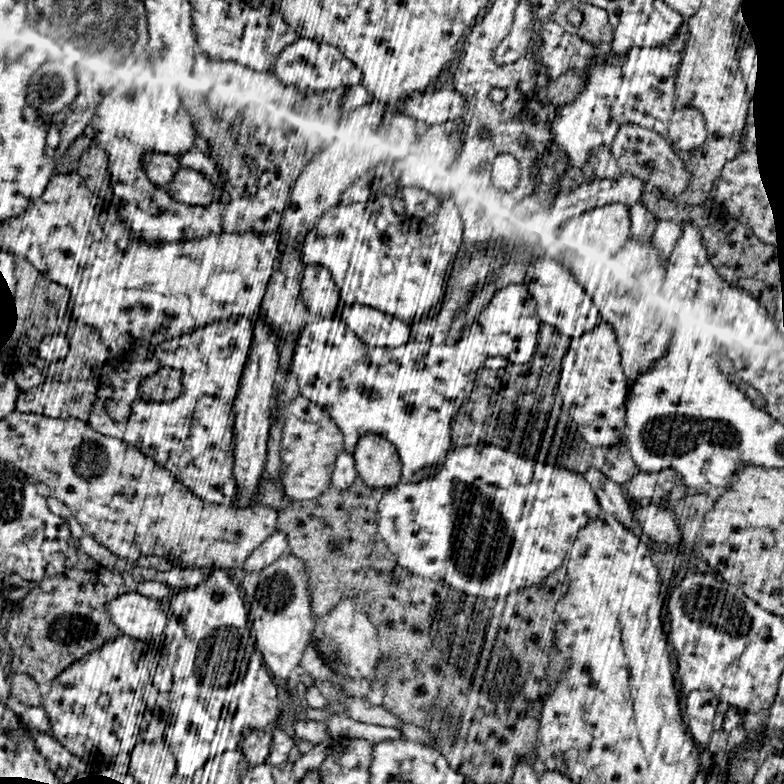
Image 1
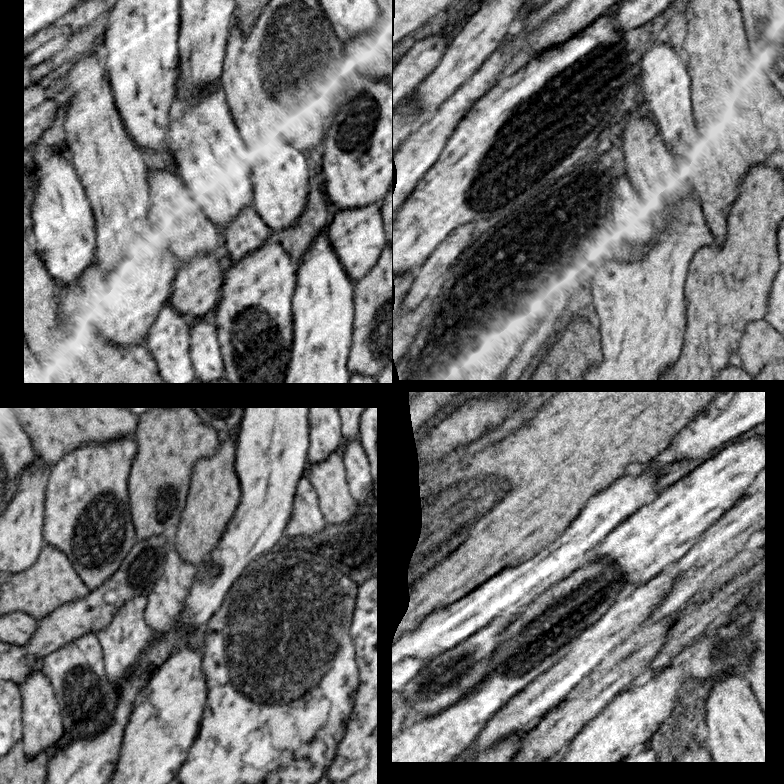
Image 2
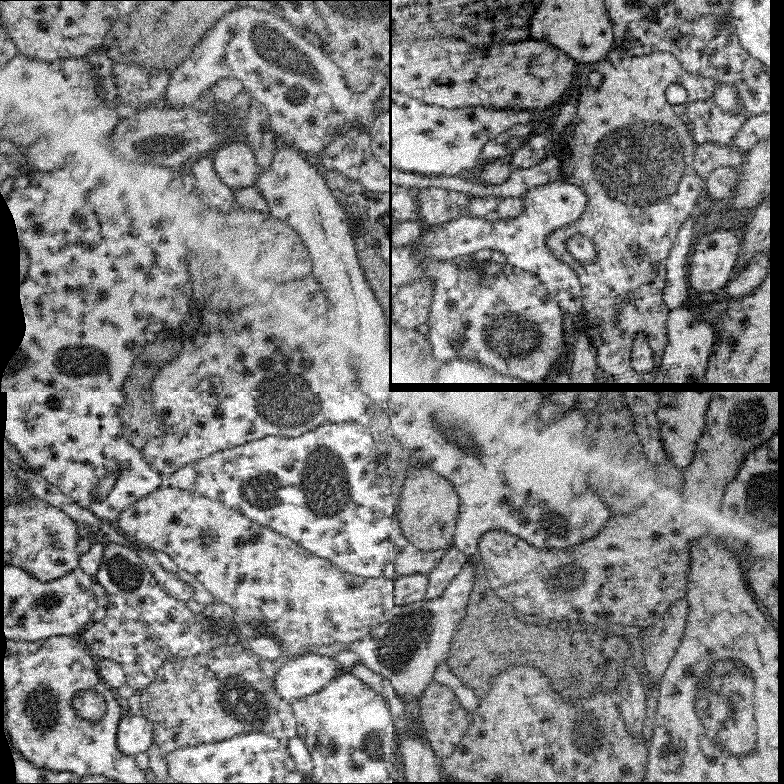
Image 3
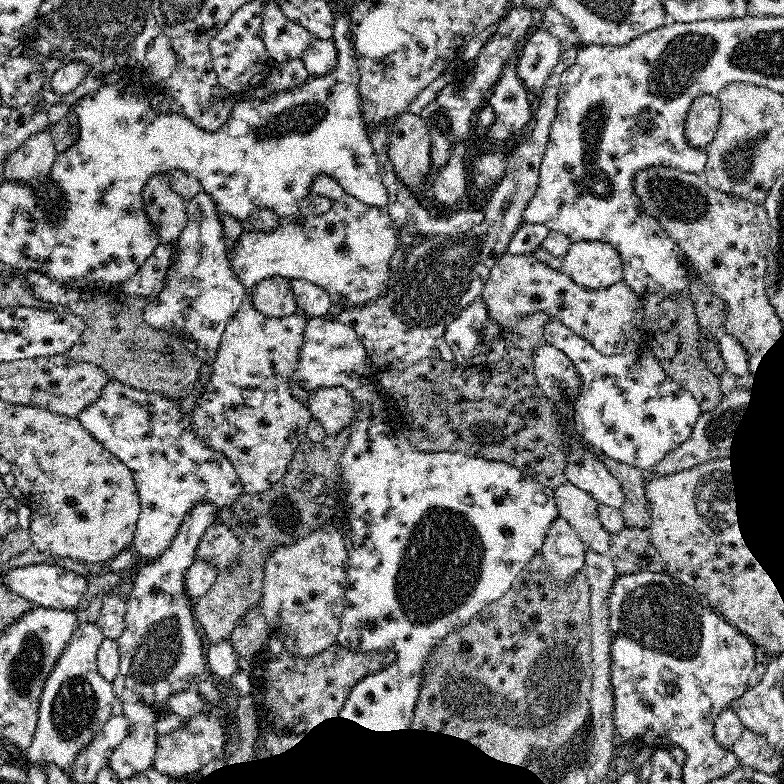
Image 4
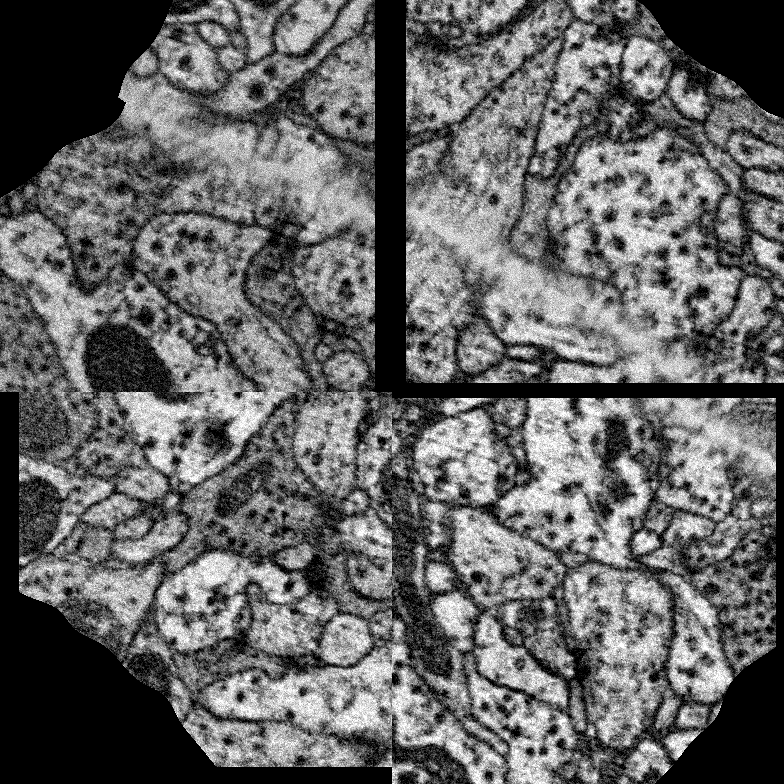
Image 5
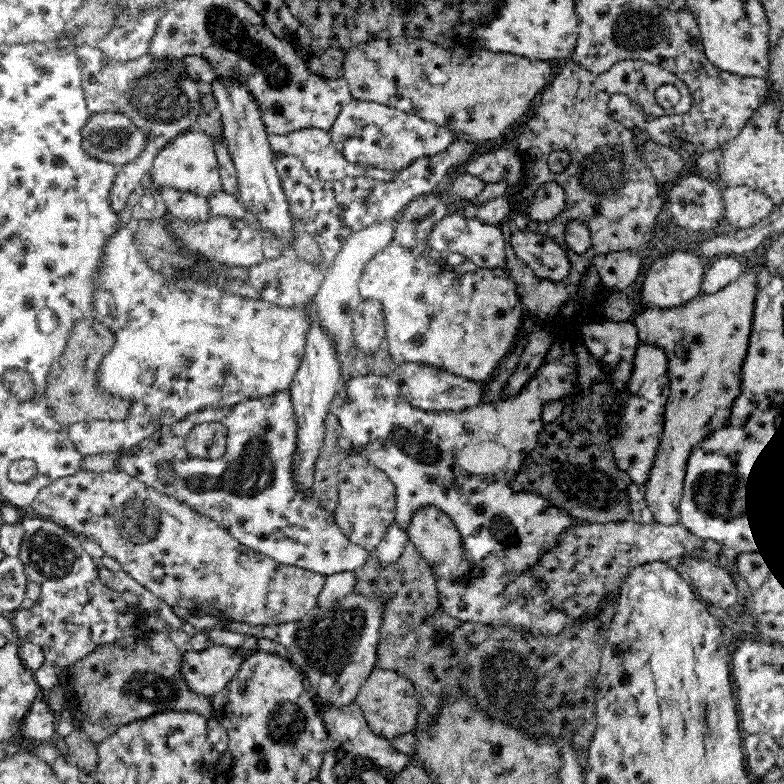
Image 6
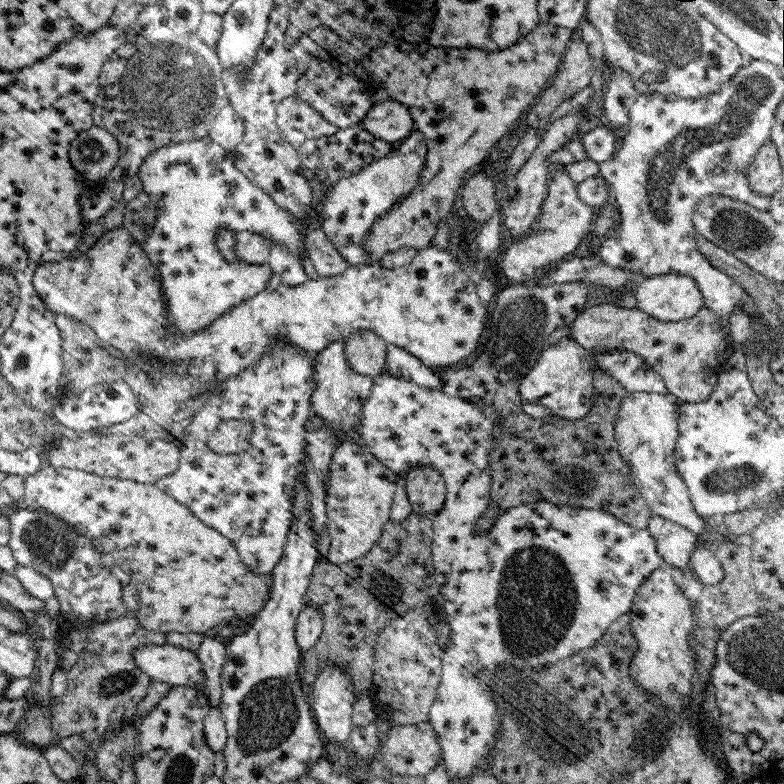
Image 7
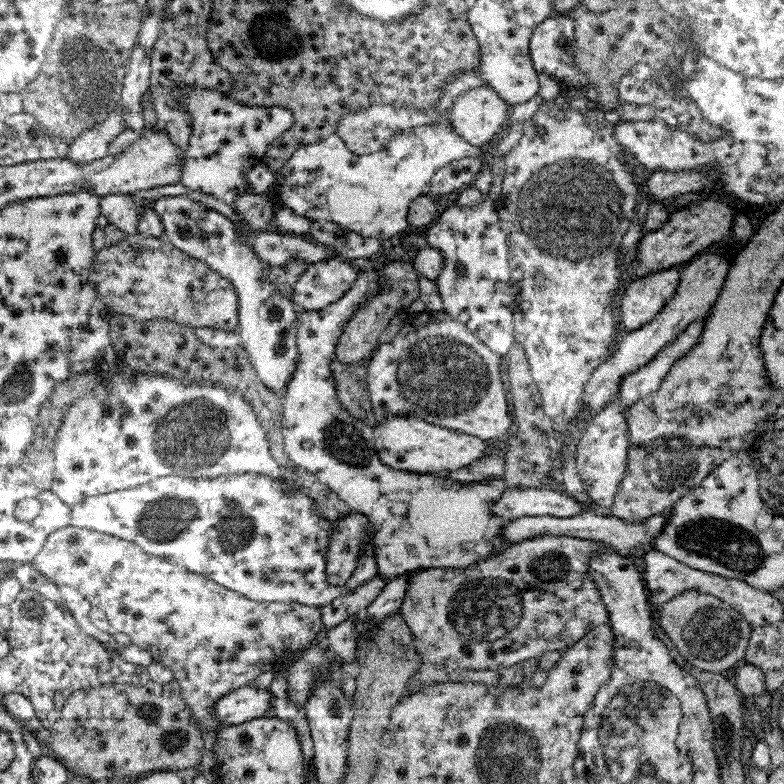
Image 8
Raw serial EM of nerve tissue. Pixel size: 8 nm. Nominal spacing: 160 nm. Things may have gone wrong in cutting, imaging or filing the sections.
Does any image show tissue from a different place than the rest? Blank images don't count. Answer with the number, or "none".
2

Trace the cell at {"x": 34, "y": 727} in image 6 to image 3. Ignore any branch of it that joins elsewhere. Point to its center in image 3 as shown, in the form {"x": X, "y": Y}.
{"x": 135, "y": 734}

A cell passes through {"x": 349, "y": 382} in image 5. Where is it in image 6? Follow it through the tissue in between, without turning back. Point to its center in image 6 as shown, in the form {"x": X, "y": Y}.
{"x": 432, "y": 532}

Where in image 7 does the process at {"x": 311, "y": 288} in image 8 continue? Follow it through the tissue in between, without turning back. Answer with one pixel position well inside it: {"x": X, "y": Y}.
{"x": 431, "y": 308}

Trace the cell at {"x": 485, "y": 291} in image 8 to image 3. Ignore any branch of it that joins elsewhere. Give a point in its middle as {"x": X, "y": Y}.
{"x": 523, "y": 241}

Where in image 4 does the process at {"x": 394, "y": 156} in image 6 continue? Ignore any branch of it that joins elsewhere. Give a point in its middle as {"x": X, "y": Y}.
{"x": 321, "y": 57}

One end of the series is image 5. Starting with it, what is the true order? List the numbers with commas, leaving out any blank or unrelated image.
5, 4, 7, 1, 6, 3, 8

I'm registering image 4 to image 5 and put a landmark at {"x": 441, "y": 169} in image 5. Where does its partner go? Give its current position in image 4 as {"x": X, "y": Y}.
{"x": 129, "y": 414}

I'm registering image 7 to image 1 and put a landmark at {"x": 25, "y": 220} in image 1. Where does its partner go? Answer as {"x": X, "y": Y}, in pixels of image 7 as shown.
{"x": 75, "y": 278}

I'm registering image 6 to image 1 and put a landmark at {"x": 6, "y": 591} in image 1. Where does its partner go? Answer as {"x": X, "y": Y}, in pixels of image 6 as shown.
{"x": 59, "y": 649}

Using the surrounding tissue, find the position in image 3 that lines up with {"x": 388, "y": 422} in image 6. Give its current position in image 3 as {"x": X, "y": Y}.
{"x": 451, "y": 427}

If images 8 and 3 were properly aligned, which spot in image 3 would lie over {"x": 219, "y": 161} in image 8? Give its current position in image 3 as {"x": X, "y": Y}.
{"x": 297, "y": 121}

